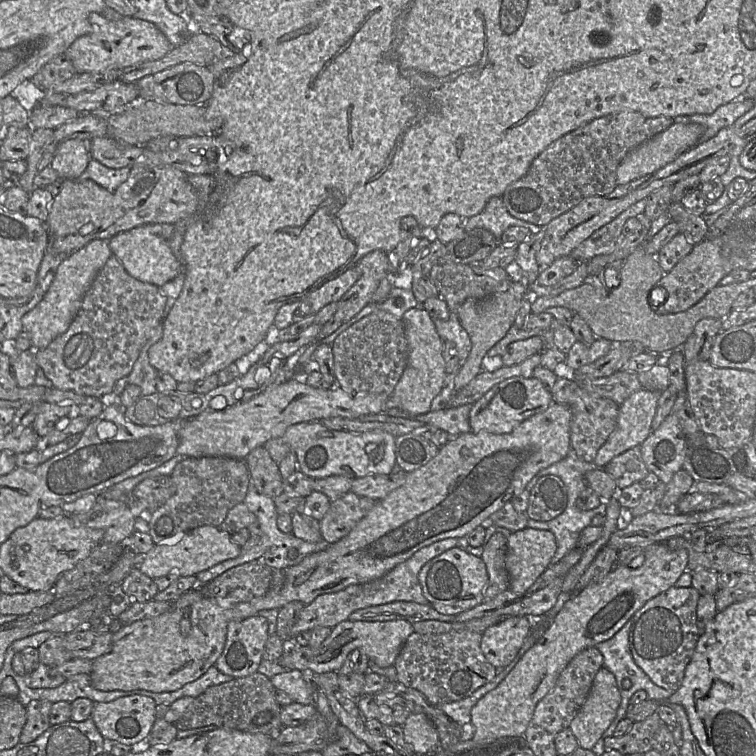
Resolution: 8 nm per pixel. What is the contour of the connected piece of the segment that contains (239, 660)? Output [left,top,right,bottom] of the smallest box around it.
[215,616,268,678]

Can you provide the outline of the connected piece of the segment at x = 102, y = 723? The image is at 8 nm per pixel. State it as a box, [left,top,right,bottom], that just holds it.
[90,694,156,743]

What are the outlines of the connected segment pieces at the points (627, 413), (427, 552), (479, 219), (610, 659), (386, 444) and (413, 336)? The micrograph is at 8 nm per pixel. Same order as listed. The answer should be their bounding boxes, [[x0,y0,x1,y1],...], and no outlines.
[[593,388,659,468],[290,538,460,643],[463,196,536,240],[595,620,673,739],[264,421,396,479],[390,306,446,415]]

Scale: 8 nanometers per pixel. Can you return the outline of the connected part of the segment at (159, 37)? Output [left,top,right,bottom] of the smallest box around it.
[64,12,173,73]

